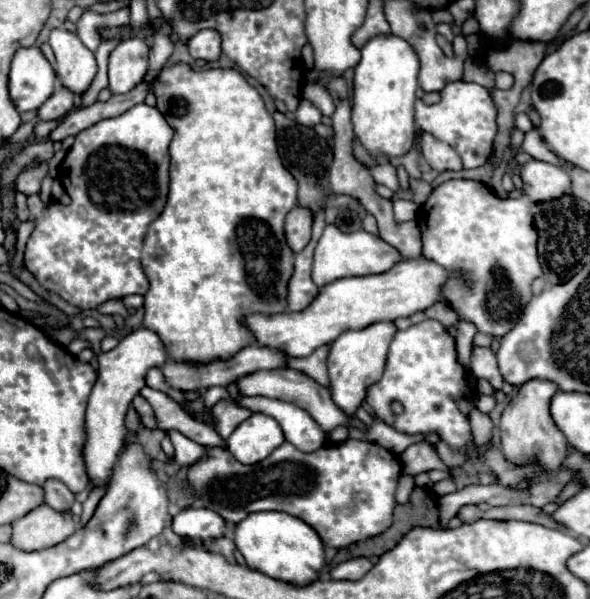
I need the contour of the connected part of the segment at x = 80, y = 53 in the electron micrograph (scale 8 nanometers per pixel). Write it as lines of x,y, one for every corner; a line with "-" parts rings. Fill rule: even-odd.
54,29
50,33
50,45
56,55
56,73
62,85
74,93
84,93
98,71
94,53
76,33
66,29

